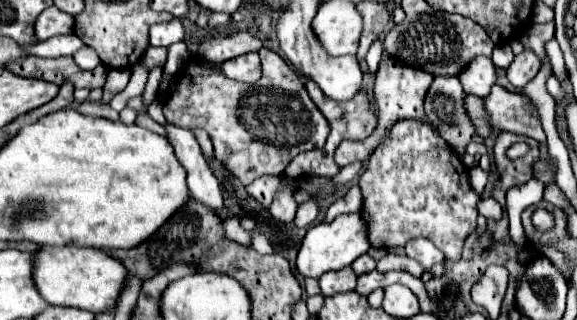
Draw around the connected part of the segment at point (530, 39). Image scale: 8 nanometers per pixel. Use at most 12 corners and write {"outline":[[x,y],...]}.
{"outline":[[554,22],[534,24],[524,46],[544,58],[544,44],[554,38]]}

